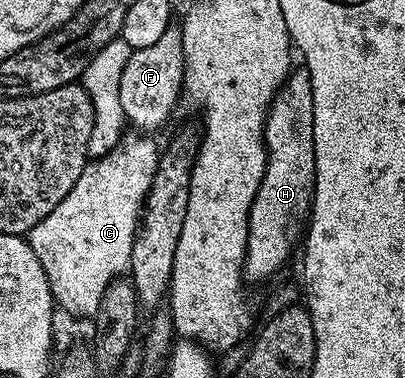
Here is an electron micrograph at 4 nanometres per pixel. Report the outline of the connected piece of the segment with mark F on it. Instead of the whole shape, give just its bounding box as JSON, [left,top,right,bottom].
[119,25,183,133]

